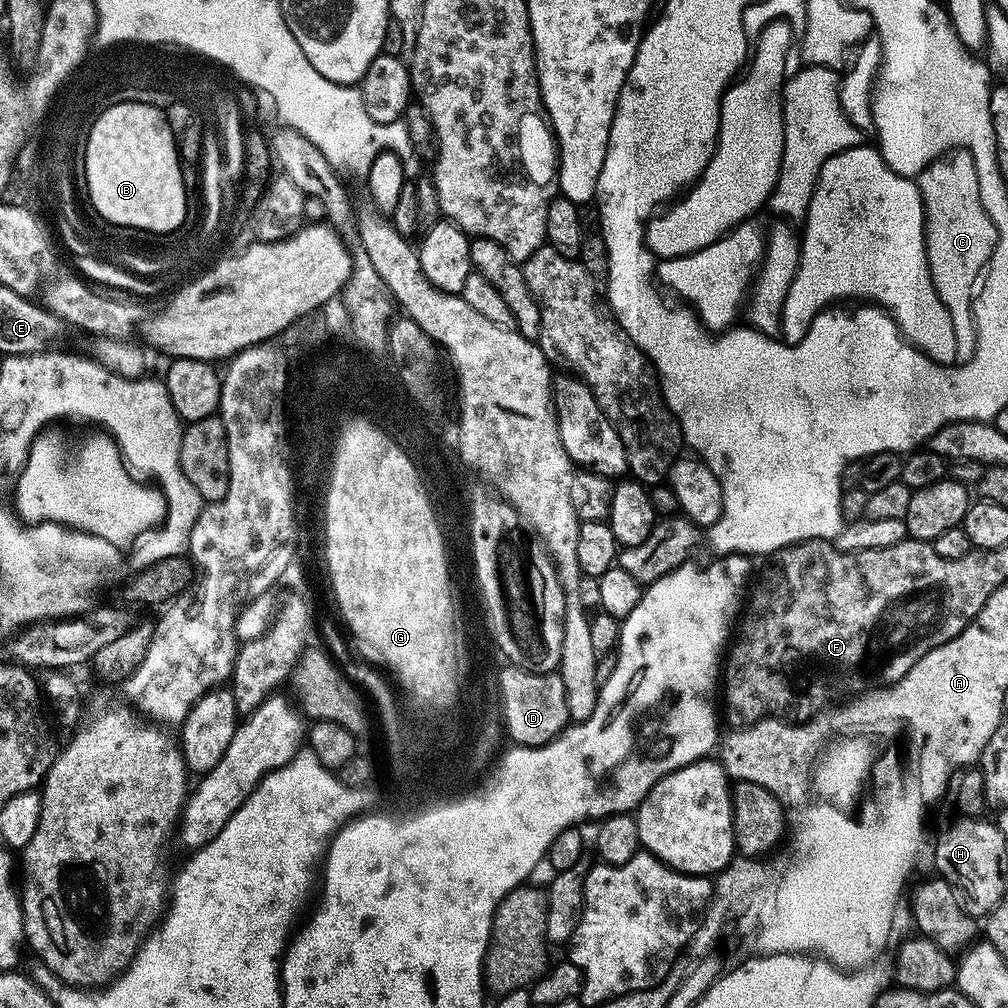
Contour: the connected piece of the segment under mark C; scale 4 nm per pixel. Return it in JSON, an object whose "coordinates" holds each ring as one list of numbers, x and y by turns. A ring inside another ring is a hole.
{"coordinates":[[951,151,950,154,942,154,938,159,931,160,920,171,918,183,924,199,930,278,934,282,934,290,938,290,938,298,942,298,946,310,950,310,950,322,954,322,954,335,958,337,956,359,960,364,969,364,976,356,978,346,975,314,972,309,973,296,976,292,974,282,980,265,987,259,988,253,991,253,993,240,995,240,994,225,990,222,985,208,981,207,981,200,977,200,976,175,967,153,955,154]]}

